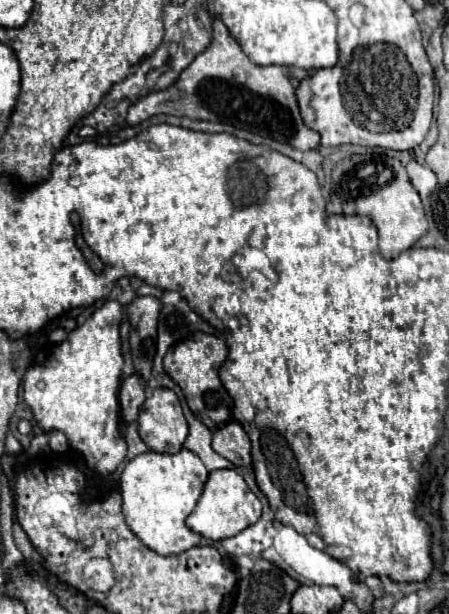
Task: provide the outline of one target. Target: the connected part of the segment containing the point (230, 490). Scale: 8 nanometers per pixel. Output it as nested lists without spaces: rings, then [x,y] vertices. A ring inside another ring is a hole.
[[[213,470],[209,474],[209,480],[205,482],[205,490],[203,490],[195,510],[187,518],[187,526],[193,532],[203,534],[205,538],[225,540],[233,534],[239,534],[253,522],[257,522],[259,516],[261,516],[261,502],[249,490],[243,476],[237,470]]]

